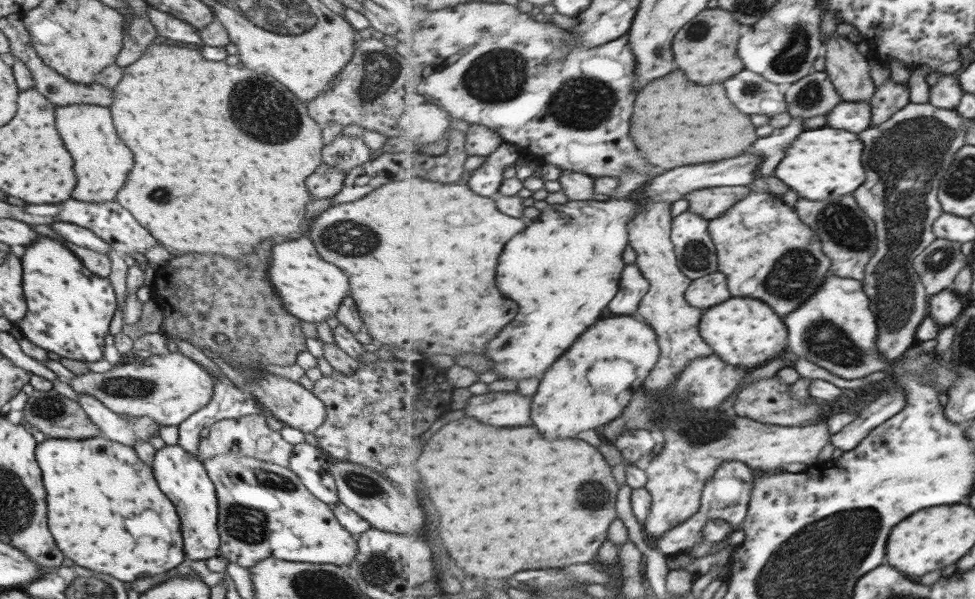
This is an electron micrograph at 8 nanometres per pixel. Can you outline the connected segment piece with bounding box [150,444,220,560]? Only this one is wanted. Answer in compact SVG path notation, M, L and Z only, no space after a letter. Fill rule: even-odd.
M164 445L154 452L150 464L152 475L159 490L173 502L177 516L181 520L183 534L183 550L191 560L206 560L218 555L220 537L216 522L218 505L214 486L199 458L186 453L179 445Z

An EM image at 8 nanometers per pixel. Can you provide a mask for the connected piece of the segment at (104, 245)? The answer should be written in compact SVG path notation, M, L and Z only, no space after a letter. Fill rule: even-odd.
M55 221L53 224L48 224L48 227L62 240L66 240L75 246L105 254L109 254L112 250L107 242L103 242L103 239L76 224Z

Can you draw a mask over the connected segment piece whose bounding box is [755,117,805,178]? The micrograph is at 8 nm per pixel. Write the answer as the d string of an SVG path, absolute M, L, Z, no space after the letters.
M794 118L785 128L774 129L770 135L757 139L755 152L765 158L765 164L759 170L759 178L773 176L777 164L785 158L787 146L797 140L803 130L803 118Z

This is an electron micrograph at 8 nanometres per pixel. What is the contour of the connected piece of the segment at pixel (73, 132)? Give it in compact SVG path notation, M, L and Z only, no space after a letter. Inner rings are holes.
M70 104L56 106L54 114L55 128L73 158L75 188L71 198L89 203L113 201L115 193L124 185L127 172L131 170L133 156L113 130L110 110L99 105Z

